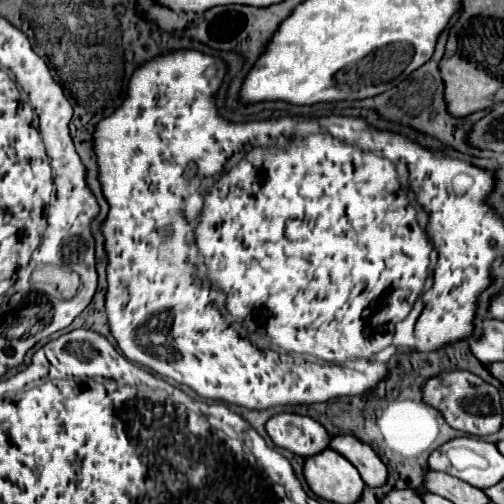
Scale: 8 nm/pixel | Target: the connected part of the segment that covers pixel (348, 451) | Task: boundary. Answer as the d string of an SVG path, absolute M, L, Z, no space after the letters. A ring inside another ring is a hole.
M336 435L332 437L332 449L342 453L352 465L356 465L358 473L366 481L368 487L384 487L388 481L388 467L384 461L374 453L374 449L354 435Z

